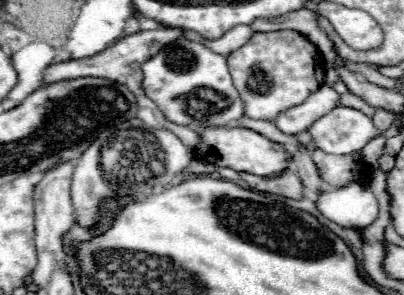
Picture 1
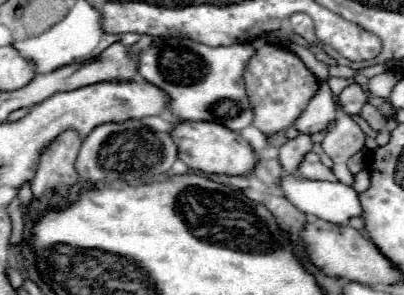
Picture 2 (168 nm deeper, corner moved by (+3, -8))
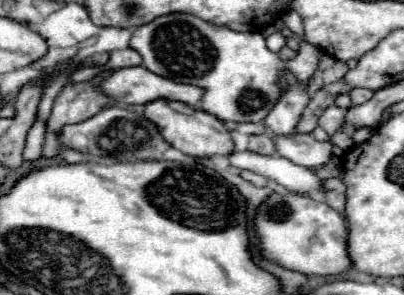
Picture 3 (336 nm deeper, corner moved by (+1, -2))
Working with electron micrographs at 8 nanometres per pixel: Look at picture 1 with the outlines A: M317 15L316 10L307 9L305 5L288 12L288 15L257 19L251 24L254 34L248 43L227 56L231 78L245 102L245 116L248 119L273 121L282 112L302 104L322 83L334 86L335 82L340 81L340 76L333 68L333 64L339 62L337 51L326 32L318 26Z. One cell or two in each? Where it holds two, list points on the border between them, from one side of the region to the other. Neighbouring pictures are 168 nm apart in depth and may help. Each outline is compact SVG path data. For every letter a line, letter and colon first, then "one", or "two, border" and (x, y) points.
A: two, border (254, 31), (279, 29), (298, 31), (317, 49), (322, 57), (325, 69), (325, 82)

